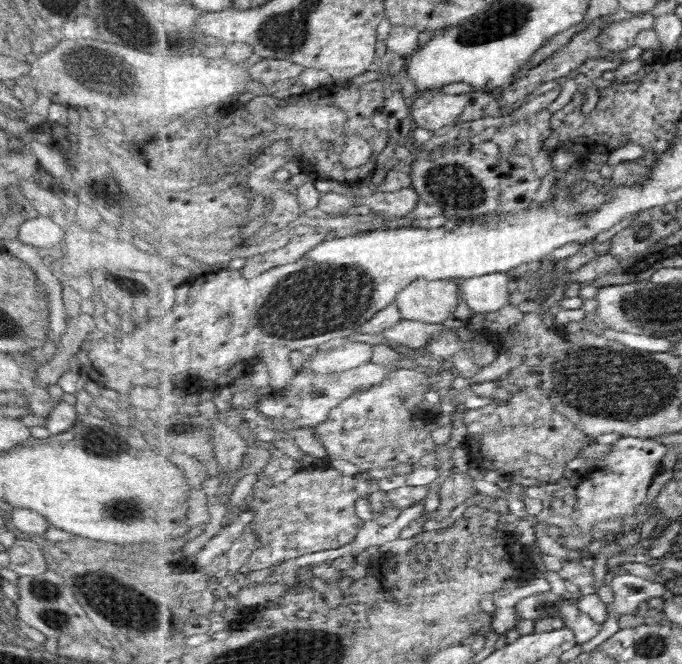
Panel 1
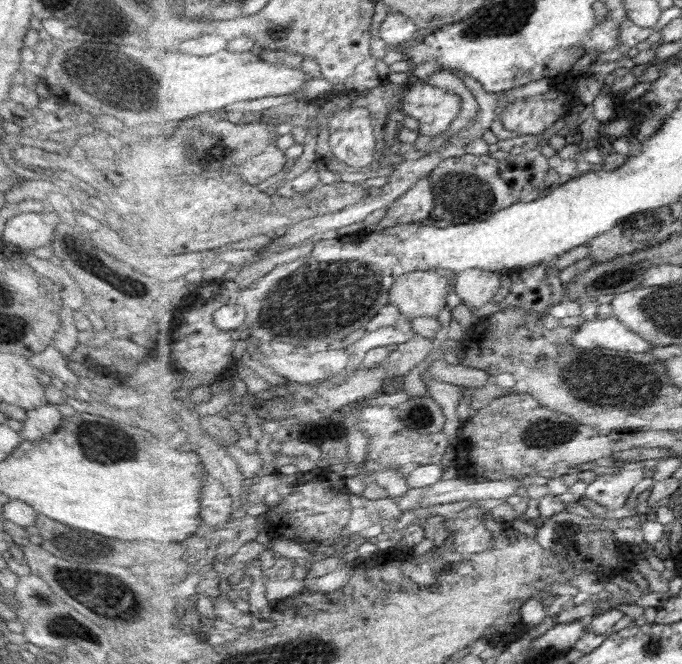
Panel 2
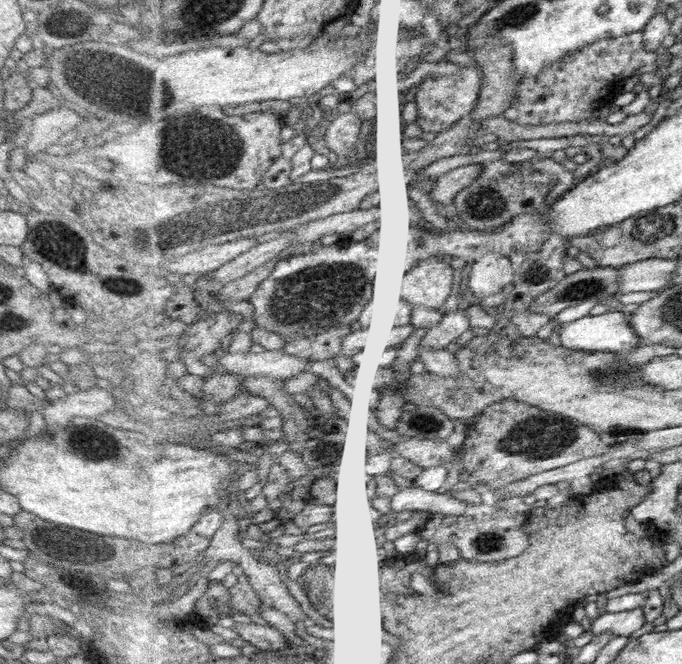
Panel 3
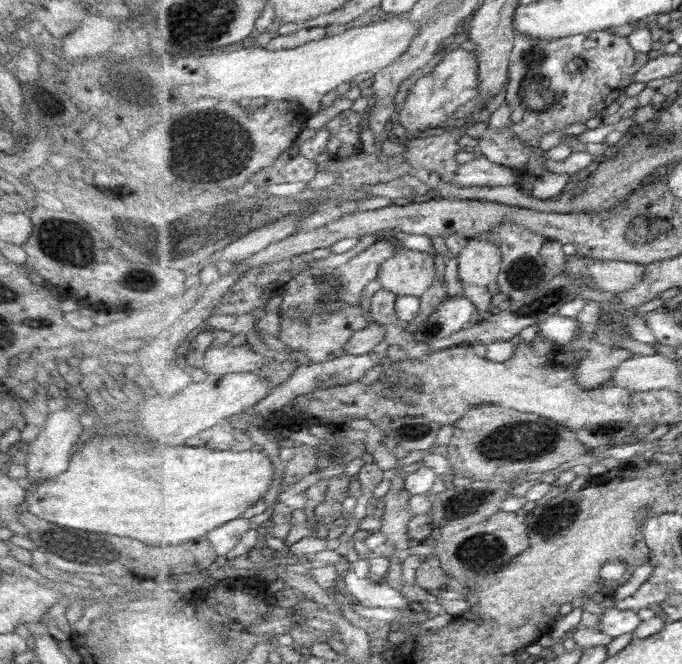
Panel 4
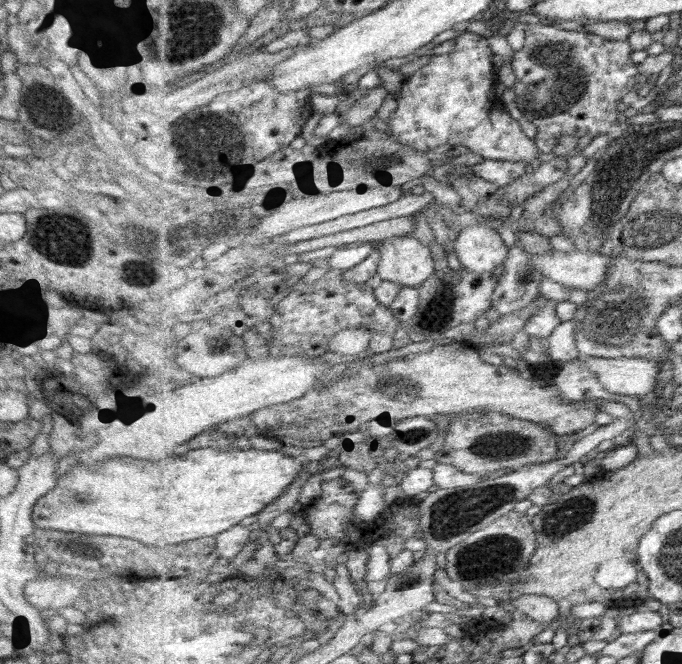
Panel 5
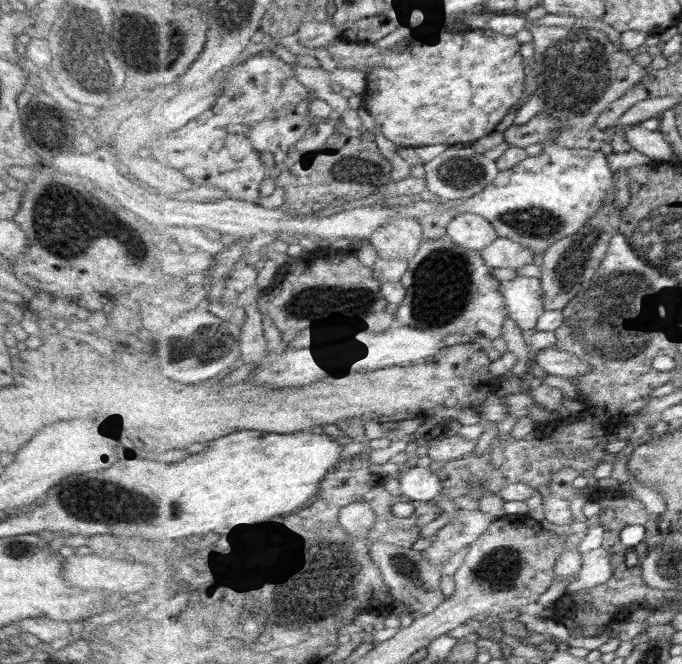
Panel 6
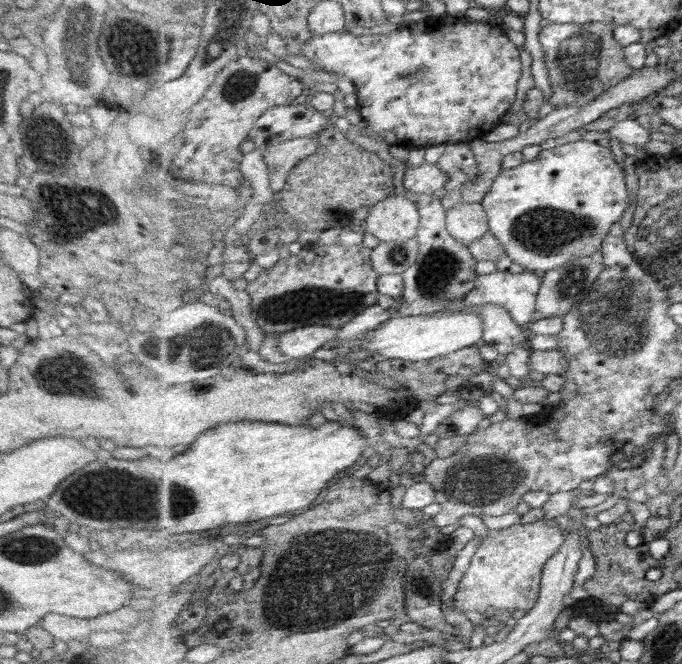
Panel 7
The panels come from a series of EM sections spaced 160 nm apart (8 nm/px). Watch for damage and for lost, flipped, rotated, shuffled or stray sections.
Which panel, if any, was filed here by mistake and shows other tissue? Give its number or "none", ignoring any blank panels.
none

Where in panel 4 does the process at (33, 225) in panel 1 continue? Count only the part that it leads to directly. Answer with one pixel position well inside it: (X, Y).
(11, 228)

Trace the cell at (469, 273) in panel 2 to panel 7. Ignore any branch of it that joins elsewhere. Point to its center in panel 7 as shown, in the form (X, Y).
(469, 222)

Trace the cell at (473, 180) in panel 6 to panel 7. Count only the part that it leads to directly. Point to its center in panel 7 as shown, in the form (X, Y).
(460, 162)

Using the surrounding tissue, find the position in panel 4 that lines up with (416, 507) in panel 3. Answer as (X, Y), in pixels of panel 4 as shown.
(402, 507)

